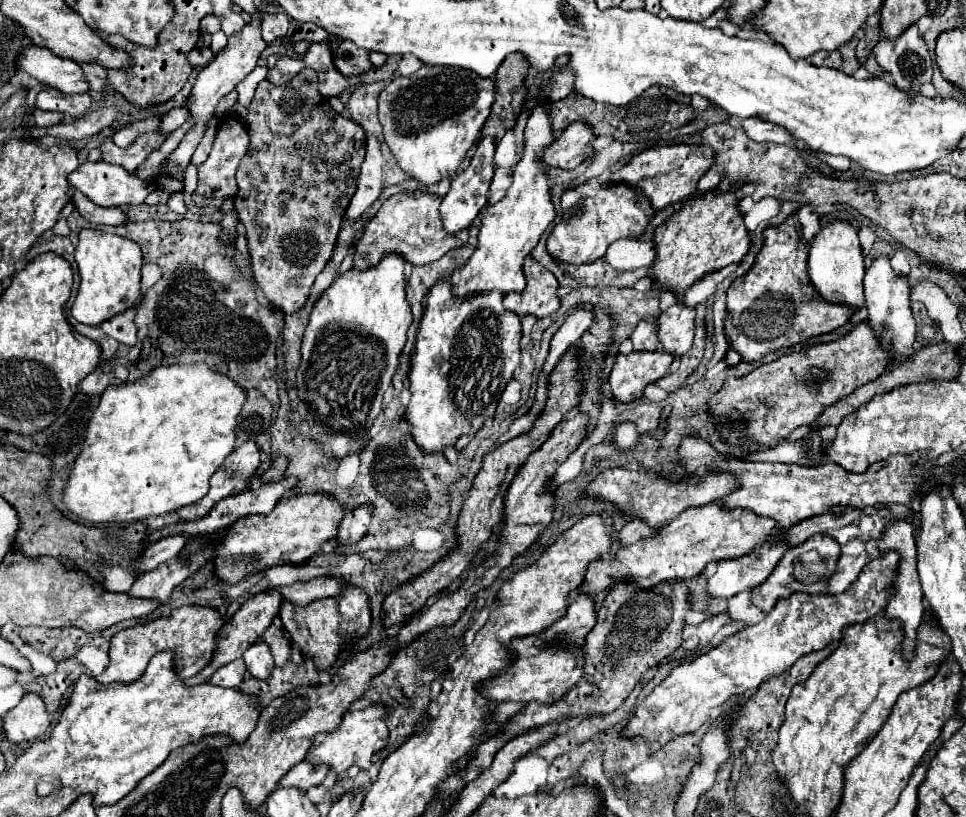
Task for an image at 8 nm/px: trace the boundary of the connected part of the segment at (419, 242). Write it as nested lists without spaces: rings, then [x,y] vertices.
[[[403,191],[389,197],[381,205],[377,215],[367,223],[365,235],[355,243],[355,267],[373,267],[387,253],[401,253],[403,259],[411,261],[413,265],[425,265],[437,261],[447,251],[461,247],[463,243],[455,235],[445,231],[443,221],[439,217],[439,205],[441,197],[427,191]]]

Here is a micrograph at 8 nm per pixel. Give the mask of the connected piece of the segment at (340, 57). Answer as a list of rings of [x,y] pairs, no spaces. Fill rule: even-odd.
[[[349,40],[341,41],[339,47],[333,51],[333,65],[345,77],[373,69],[373,63],[369,61],[369,53],[363,51],[361,47],[355,47],[355,43]]]

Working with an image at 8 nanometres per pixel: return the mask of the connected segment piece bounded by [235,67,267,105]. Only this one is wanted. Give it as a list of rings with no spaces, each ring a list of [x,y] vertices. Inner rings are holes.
[[[257,67],[257,69],[253,69],[253,71],[235,87],[235,91],[239,93],[239,99],[237,99],[237,101],[239,101],[241,105],[249,105],[249,103],[251,103],[255,89],[257,89],[257,85],[265,79],[265,75],[267,75],[267,69],[265,69],[265,67]]]

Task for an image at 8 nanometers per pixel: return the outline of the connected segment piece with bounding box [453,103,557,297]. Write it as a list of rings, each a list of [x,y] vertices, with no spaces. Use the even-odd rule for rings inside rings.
[[[545,103],[535,105],[531,111],[531,117],[525,127],[525,149],[523,157],[515,167],[513,183],[507,189],[505,197],[489,207],[489,213],[483,217],[483,225],[479,231],[479,245],[477,251],[471,255],[471,259],[465,263],[461,271],[459,283],[453,287],[455,295],[469,297],[475,293],[485,291],[523,291],[525,289],[525,275],[523,275],[523,261],[525,257],[535,249],[539,243],[539,237],[545,233],[545,229],[553,223],[557,217],[555,207],[551,203],[549,193],[549,177],[545,169],[541,167],[541,153],[555,141],[549,111]]]

